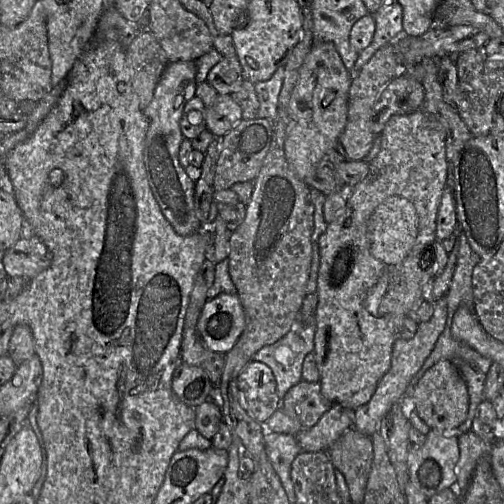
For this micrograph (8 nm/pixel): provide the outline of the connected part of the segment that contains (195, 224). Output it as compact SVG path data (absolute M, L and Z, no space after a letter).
M195 61L168 62L156 85L151 102L143 110L143 113L149 122L144 147L144 163L148 181L164 217L172 225L176 233L181 236L202 232L202 223L199 219L195 205L196 182L191 175L194 169L191 166L187 169L183 168L179 161L180 145L184 139L180 129L180 119L183 115L185 103L195 96L197 88L197 83L195 81L196 71Z

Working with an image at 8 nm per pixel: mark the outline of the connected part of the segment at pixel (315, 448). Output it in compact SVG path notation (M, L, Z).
M332 404L313 427L295 435L301 450L313 453L327 451L344 431L352 428L354 412L339 404Z

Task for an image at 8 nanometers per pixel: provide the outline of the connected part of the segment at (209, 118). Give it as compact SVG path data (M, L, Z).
M218 95L214 103L206 107L205 120L206 129L221 138L242 120L242 109L231 95Z

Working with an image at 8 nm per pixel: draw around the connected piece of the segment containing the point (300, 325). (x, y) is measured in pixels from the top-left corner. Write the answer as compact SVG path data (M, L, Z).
M298 319L285 336L261 348L253 356L253 361L263 362L273 371L281 399L290 388L302 381L303 362L314 351L315 333L315 321L301 322Z

